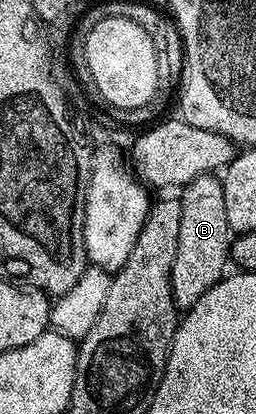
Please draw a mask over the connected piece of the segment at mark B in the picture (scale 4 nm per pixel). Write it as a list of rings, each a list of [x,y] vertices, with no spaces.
[[[216,174],[195,177],[183,188],[179,198],[183,214],[179,220],[179,245],[175,265],[171,265],[171,293],[178,308],[188,309],[226,274],[231,232],[227,221],[227,201],[223,201],[223,182]]]

